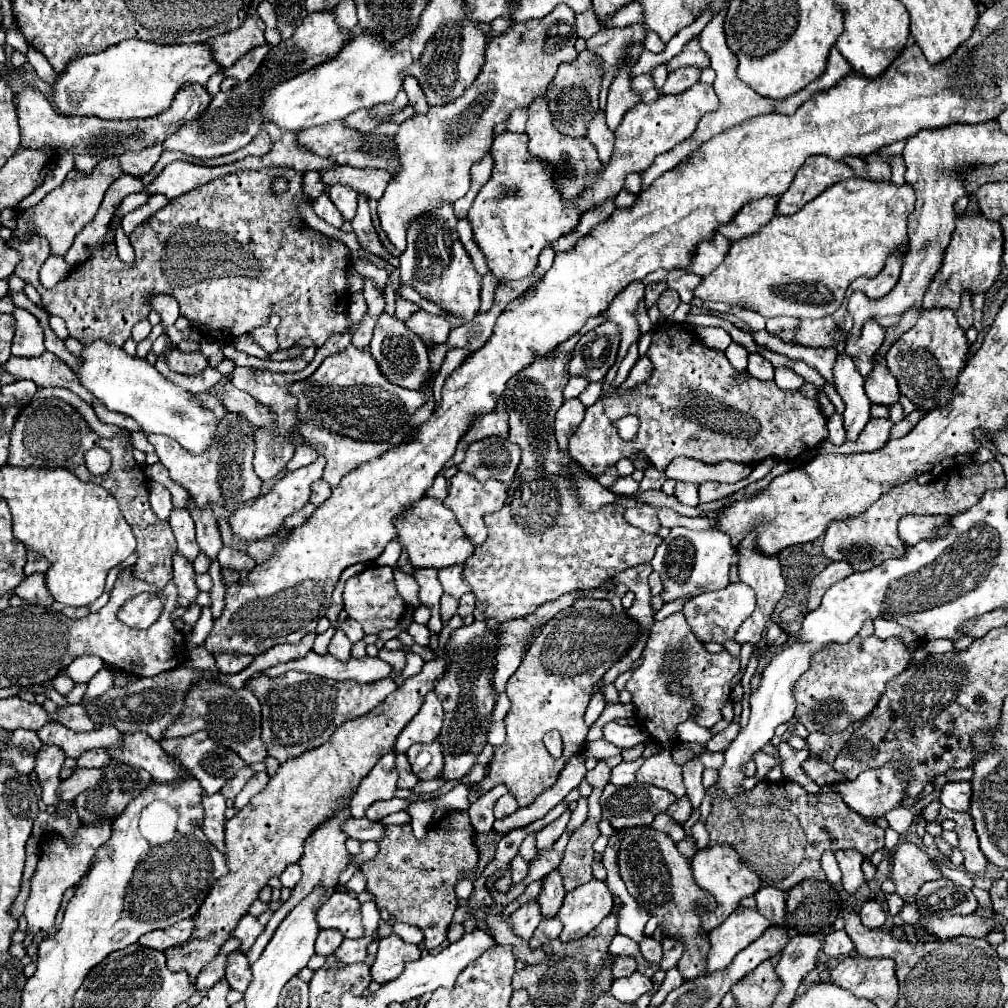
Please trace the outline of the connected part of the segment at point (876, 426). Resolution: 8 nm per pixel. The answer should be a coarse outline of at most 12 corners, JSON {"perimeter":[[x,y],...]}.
{"perimeter":[[871,418],[849,446],[821,442],[817,454],[875,452],[889,442],[893,422]]}

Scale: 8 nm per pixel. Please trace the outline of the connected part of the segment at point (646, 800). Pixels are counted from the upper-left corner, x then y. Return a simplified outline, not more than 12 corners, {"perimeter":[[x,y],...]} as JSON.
{"perimeter":[[607,784],[603,818],[615,830],[649,826],[677,798],[651,784]]}

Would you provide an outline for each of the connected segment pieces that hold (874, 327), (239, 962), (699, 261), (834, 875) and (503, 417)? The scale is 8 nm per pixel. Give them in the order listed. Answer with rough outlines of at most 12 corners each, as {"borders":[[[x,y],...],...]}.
{"borders":[[[877,320],[863,326],[857,342],[845,352],[863,378],[883,344],[885,328]],[[229,952],[225,978],[233,990],[245,992],[249,970],[245,954]],[[717,232],[701,242],[687,270],[697,276],[719,266],[729,240]],[[826,851],[820,864],[828,881],[840,885],[842,873],[834,853]],[[503,399],[481,416],[457,444],[445,470],[463,462],[465,446],[497,436],[508,437],[509,414]]]}

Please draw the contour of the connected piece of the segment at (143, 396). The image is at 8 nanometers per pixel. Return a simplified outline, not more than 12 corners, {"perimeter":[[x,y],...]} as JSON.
{"perimeter":[[105,340],[79,382],[143,432],[205,452],[217,418],[155,366]]}

